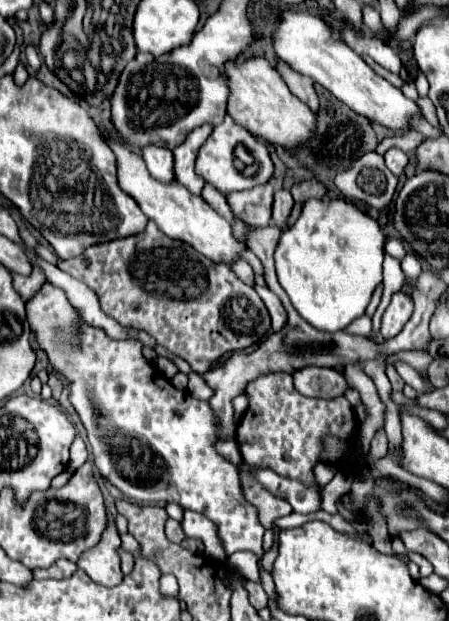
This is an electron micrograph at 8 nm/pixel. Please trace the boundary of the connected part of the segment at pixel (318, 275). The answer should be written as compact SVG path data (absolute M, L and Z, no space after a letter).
M312 198L304 204L298 222L282 234L274 258L278 282L290 296L294 310L316 330L338 332L366 312L374 288L382 282L384 234L372 218L368 218L350 202Z

